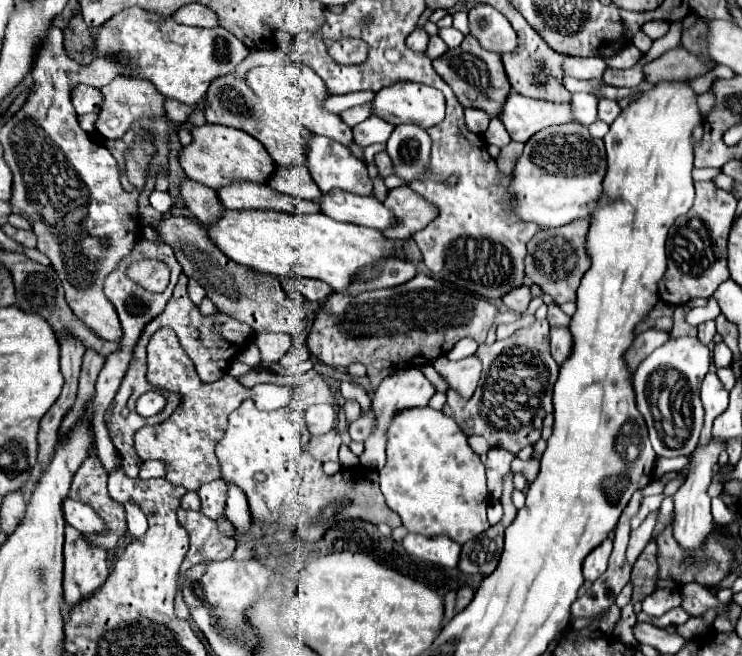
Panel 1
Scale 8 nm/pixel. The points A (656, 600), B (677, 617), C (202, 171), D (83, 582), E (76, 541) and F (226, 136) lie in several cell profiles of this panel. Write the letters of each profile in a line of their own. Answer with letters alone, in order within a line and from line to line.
A
B
C F
D E

